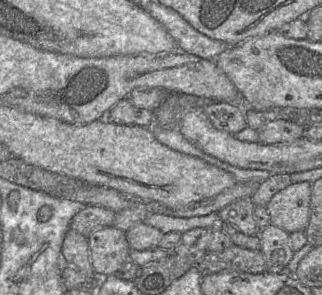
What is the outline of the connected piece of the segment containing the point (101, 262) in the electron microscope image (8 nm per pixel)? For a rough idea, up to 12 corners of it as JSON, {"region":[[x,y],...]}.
{"region":[[93,231],[88,244],[96,277],[129,260],[126,232]]}

